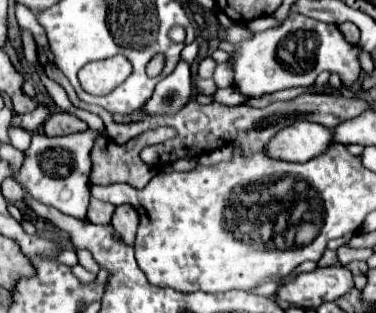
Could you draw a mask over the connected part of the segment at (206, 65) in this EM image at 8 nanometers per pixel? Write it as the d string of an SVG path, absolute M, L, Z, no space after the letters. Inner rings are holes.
M208 56L208 58L204 58L204 60L200 62L198 76L200 76L200 78L212 78L212 74L214 74L214 68L216 68L216 60L214 60L212 56Z

